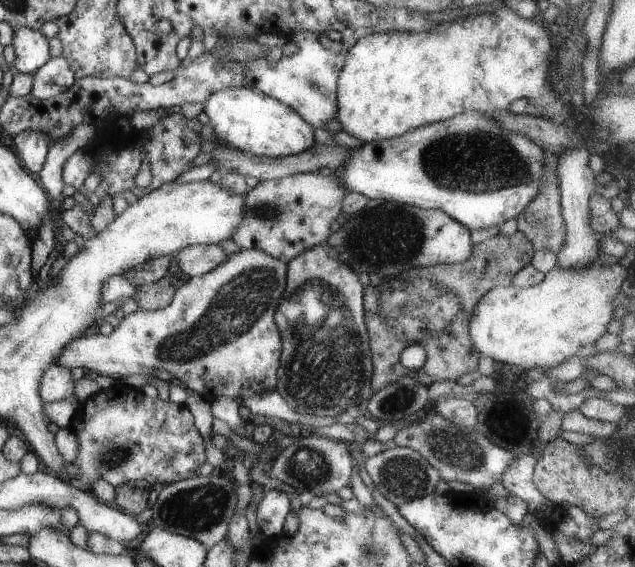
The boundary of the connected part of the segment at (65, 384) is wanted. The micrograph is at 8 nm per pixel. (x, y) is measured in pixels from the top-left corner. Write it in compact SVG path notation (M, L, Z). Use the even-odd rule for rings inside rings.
M54 363L52 366L50 366L50 368L48 368L48 370L46 370L46 372L44 372L44 374L42 374L42 382L40 382L40 396L42 396L42 400L46 403L50 403L50 402L59 402L60 400L65 400L65 399L69 399L72 396L77 396L77 402L81 402L81 399L78 397L78 394L76 394L76 390L75 390L75 384L74 384L74 378L72 378L72 372L71 370L68 370L68 368L66 368L66 366L58 366L58 364Z

